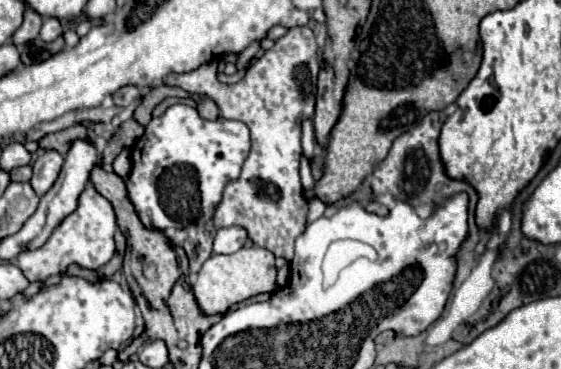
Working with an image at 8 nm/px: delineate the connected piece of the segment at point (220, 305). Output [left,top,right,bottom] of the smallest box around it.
[192,246,276,316]

